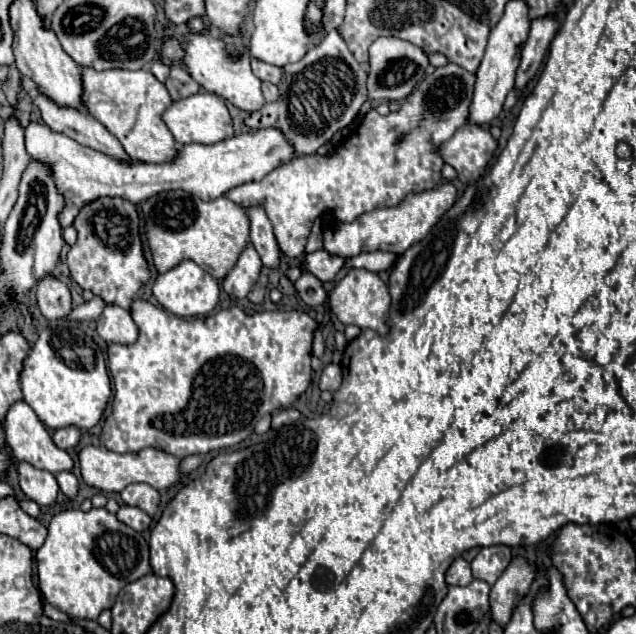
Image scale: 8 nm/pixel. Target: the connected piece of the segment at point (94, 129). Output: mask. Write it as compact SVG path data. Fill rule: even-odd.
M22 76L22 88L30 94L30 98L34 100L34 104L40 108L42 112L42 120L56 132L62 132L66 136L70 136L72 140L80 142L82 146L88 146L92 150L98 150L114 160L120 162L132 162L132 158L128 158L126 150L122 148L122 144L92 116L88 114L80 114L74 108L60 108L56 106L52 100L48 100L38 88L36 84Z

